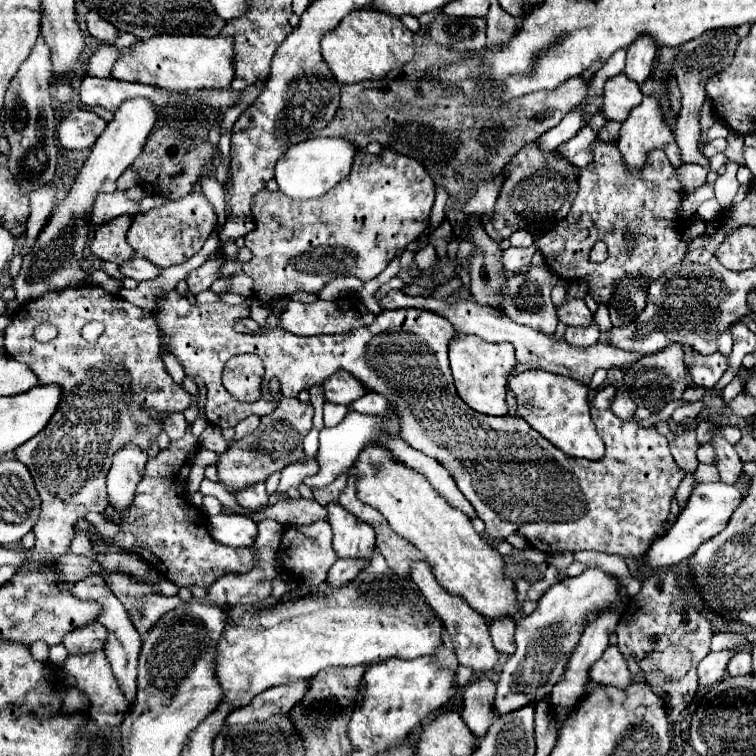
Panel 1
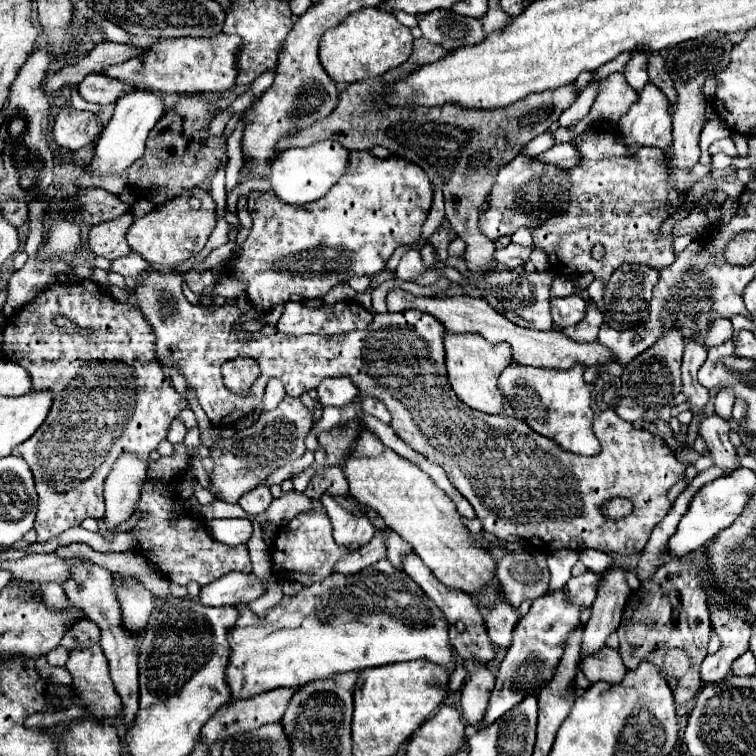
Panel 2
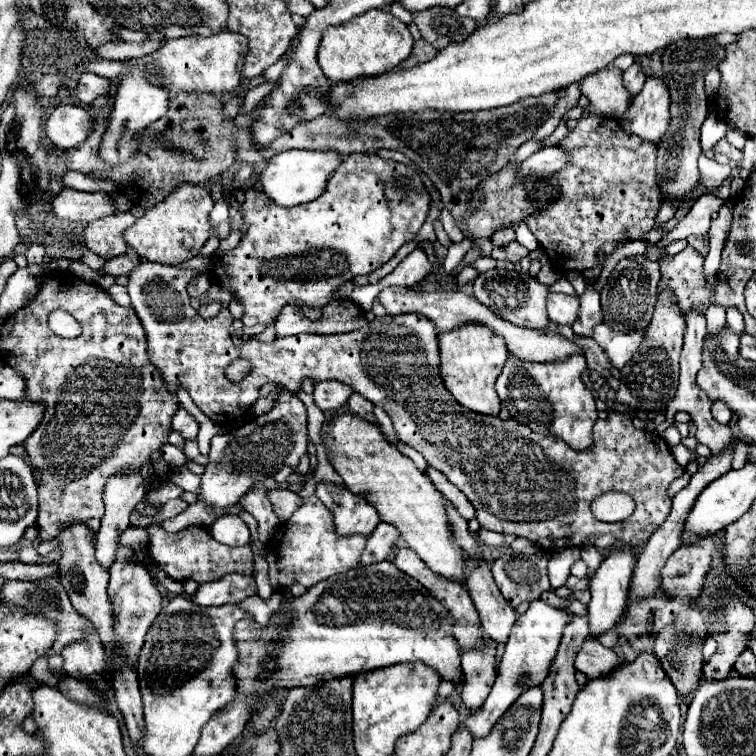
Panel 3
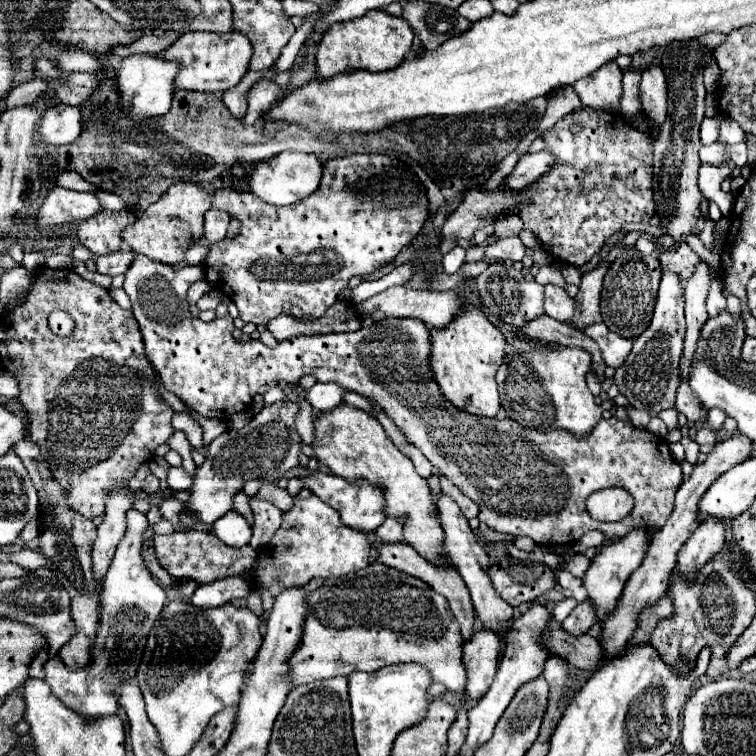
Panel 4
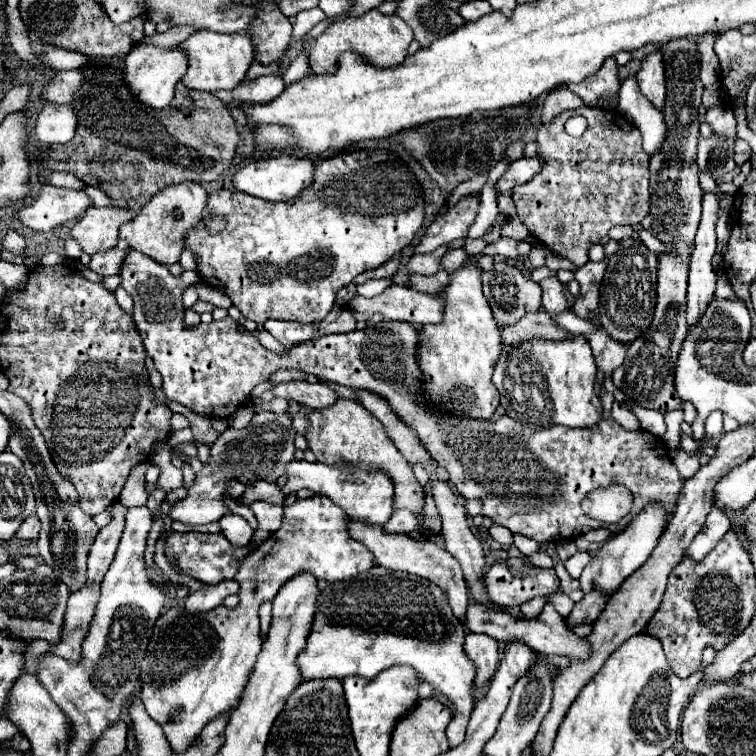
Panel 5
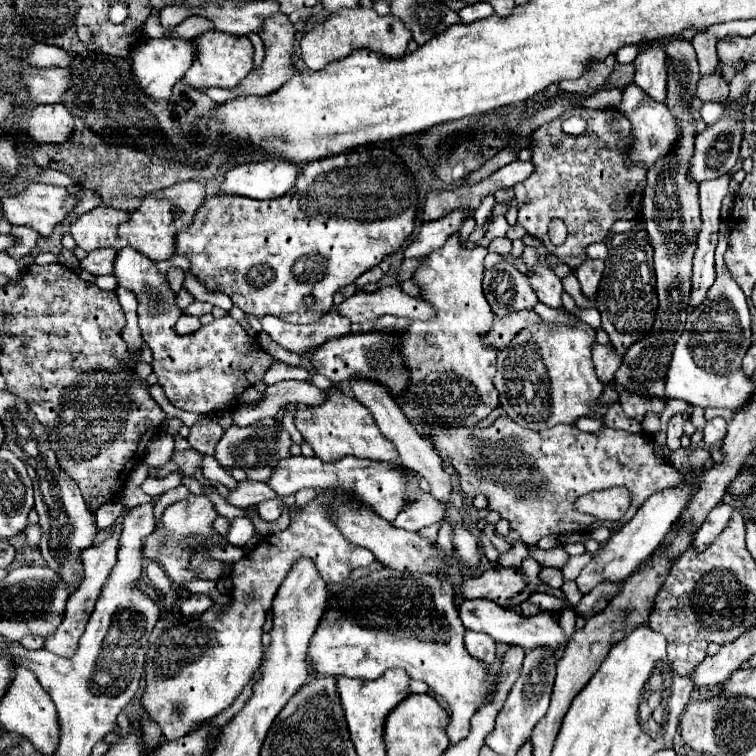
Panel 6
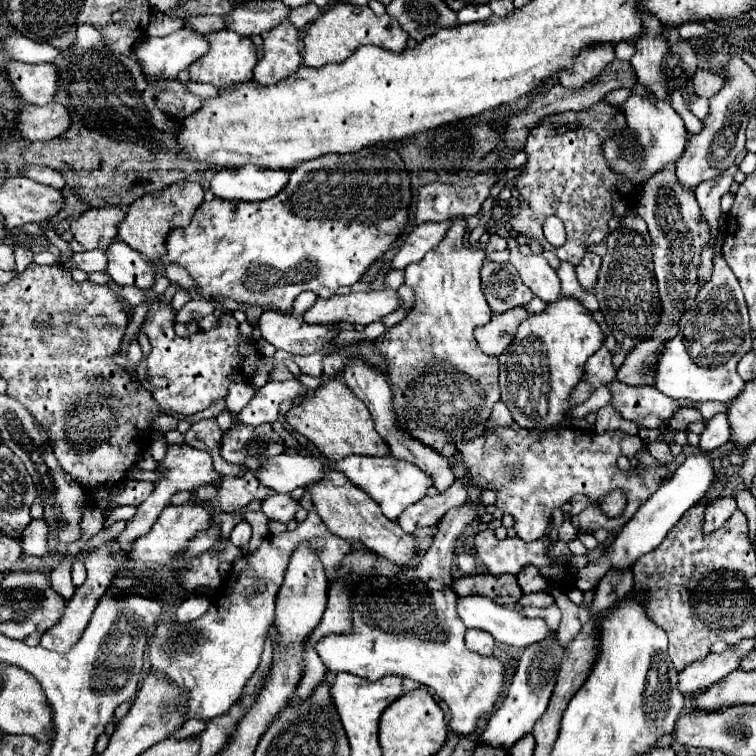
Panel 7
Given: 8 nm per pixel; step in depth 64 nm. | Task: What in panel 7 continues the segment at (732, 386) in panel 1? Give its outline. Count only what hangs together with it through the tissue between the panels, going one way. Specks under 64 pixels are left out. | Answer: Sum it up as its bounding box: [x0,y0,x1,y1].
[576,414,730,592]

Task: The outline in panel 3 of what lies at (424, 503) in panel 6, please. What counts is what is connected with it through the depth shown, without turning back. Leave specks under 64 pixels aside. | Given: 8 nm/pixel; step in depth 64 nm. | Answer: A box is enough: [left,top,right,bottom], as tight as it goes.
[360,522,400,566]

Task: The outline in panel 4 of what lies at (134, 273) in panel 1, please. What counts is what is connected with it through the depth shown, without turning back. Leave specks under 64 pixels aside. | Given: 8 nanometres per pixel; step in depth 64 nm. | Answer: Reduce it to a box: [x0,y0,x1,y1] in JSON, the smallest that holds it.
[96,250,136,276]

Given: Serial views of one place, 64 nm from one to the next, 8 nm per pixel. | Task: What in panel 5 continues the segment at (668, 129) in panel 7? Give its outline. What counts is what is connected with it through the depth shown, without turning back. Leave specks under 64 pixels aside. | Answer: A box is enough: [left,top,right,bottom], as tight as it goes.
[618,76,666,154]

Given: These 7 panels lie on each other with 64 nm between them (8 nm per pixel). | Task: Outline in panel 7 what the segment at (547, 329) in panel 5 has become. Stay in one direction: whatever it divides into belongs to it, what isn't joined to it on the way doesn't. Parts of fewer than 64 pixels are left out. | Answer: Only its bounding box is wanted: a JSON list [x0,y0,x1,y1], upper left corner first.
[474,308,530,356]

